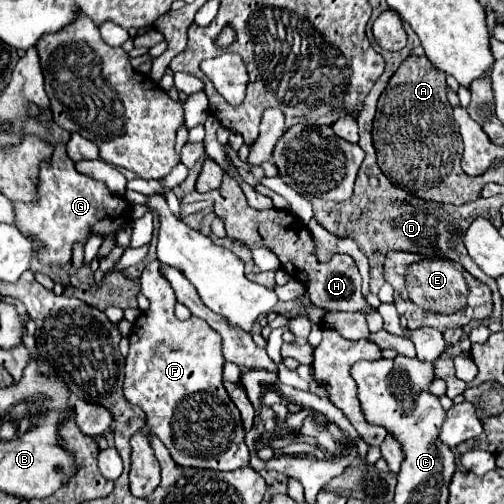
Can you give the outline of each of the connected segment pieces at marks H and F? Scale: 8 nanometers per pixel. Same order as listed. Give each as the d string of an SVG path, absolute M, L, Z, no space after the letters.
M228 173L224 175L222 185L218 189L210 191L210 197L214 199L216 217L224 220L227 236L230 239L242 241L250 249L256 249L256 247L272 249L278 255L280 263L284 265L282 269L288 275L292 275L294 279L298 279L300 283L304 283L304 287L310 295L310 301L314 305L328 309L328 311L350 311L350 313L358 313L358 311L372 313L372 311L376 311L362 297L362 277L358 273L354 259L350 255L336 253L336 255L332 255L330 261L320 263L316 259L316 243L314 243L310 231L306 229L306 225L302 225L289 212L276 208L262 211L252 209L246 201L242 187Z
M150 261L146 265L140 281L140 291L148 297L150 309L136 319L130 333L124 397L128 403L146 413L142 433L130 439L130 491L134 497L142 499L148 497L160 483L160 467L146 435L154 435L164 441L172 459L184 467L232 471L248 465L250 455L244 443L240 413L224 389L222 367L226 359L222 355L220 335L204 321L176 319L176 297L172 287L164 281L164 277L160 277L158 261Z

